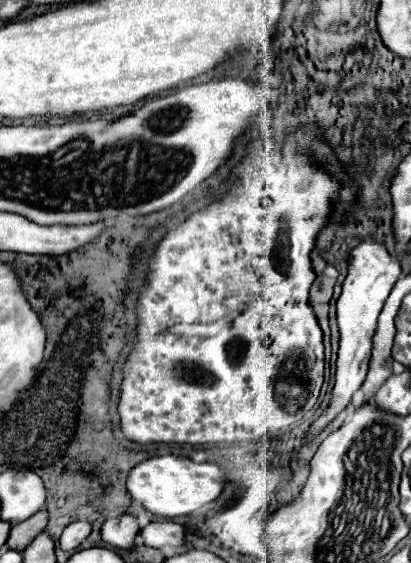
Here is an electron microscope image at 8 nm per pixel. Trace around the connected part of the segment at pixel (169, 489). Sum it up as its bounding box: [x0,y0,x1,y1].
[126,454,226,518]

